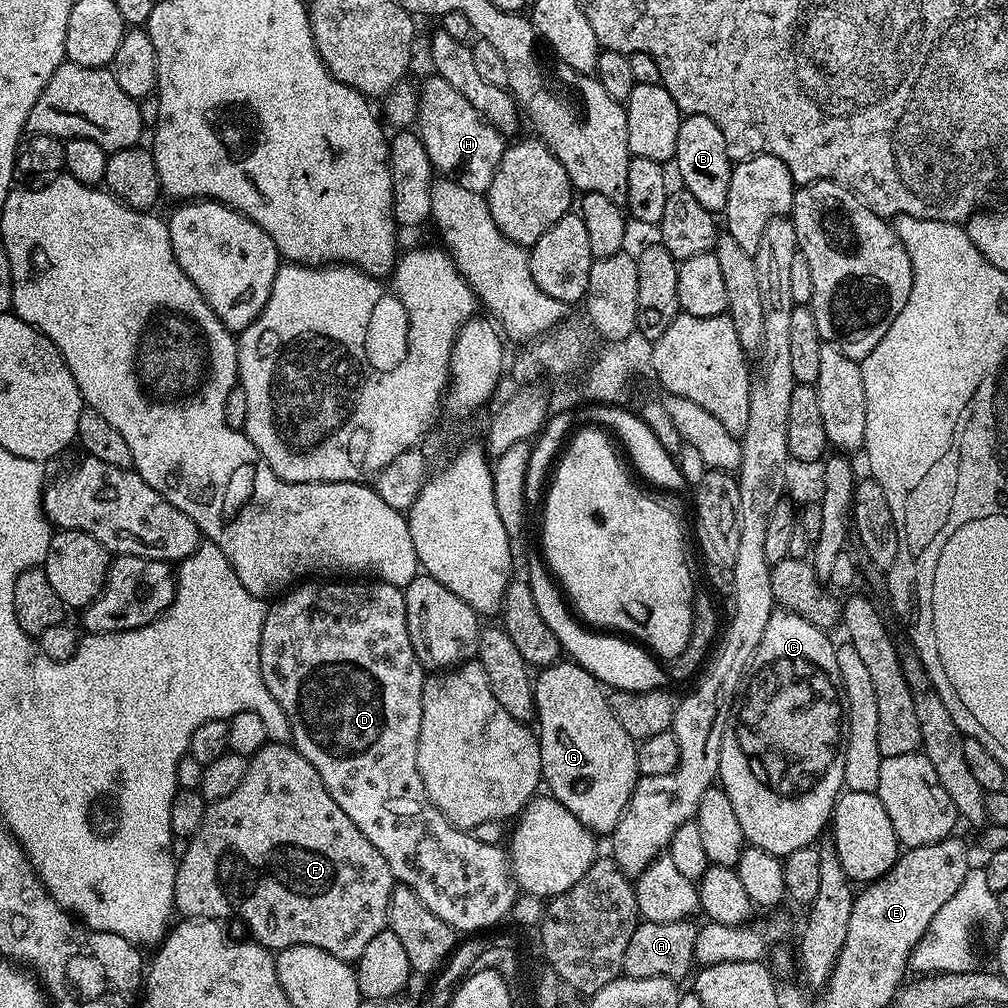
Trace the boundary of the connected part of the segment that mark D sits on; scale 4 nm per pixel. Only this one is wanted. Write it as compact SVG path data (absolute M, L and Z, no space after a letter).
M383 582L297 583L267 605L260 643L260 665L261 679L266 682L269 696L274 698L274 702L278 702L278 706L282 706L282 714L286 714L290 722L291 743L296 751L303 754L306 762L310 762L310 766L318 770L334 802L338 802L338 806L346 810L346 818L350 818L350 822L354 822L354 826L358 826L358 830L362 830L362 834L366 834L370 842L374 842L375 848L382 853L382 858L386 858L386 866L390 866L392 877L414 890L414 894L418 894L418 898L426 902L426 910L438 914L438 918L442 918L442 922L449 924L457 933L480 934L485 931L483 928L492 928L503 916L507 917L518 895L516 881L512 879L512 861L509 860L507 851L500 844L478 842L478 838L471 831L453 828L452 823L430 802L418 774L418 734L422 726L422 690L426 670L418 662L414 646L410 642L403 591Z

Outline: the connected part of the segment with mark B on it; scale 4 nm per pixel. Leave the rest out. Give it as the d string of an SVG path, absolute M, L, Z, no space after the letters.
M685 115L678 130L678 146L674 157L676 172L680 175L683 191L694 194L706 210L713 214L723 213L726 206L726 194L730 194L730 178L734 161L726 150L726 138L722 138L722 130L710 122L705 116Z

